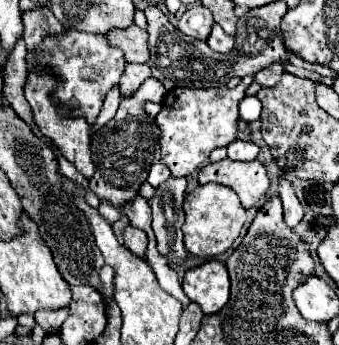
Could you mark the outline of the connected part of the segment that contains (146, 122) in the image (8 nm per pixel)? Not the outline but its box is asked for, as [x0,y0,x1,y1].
[89,77,167,207]

